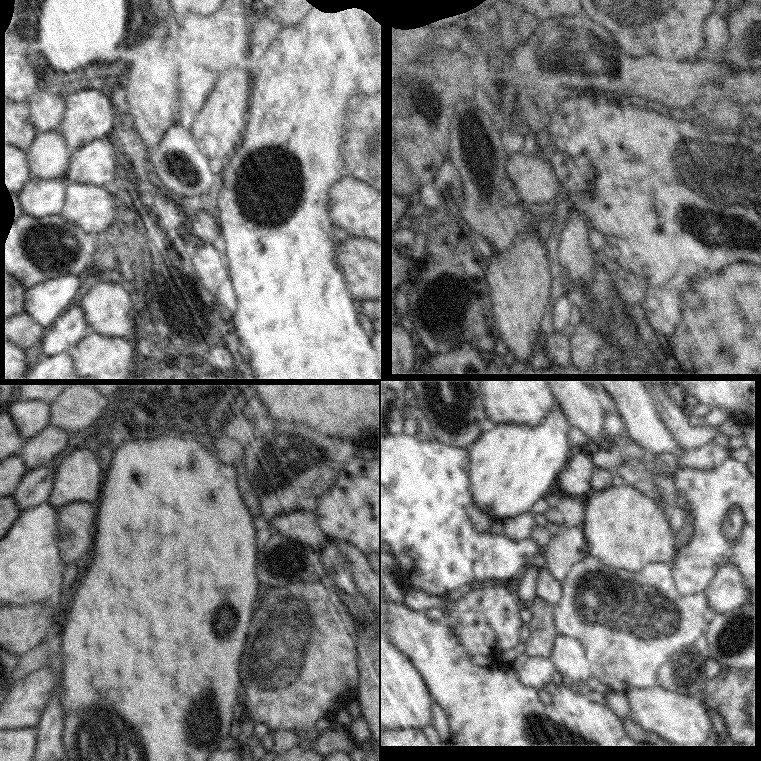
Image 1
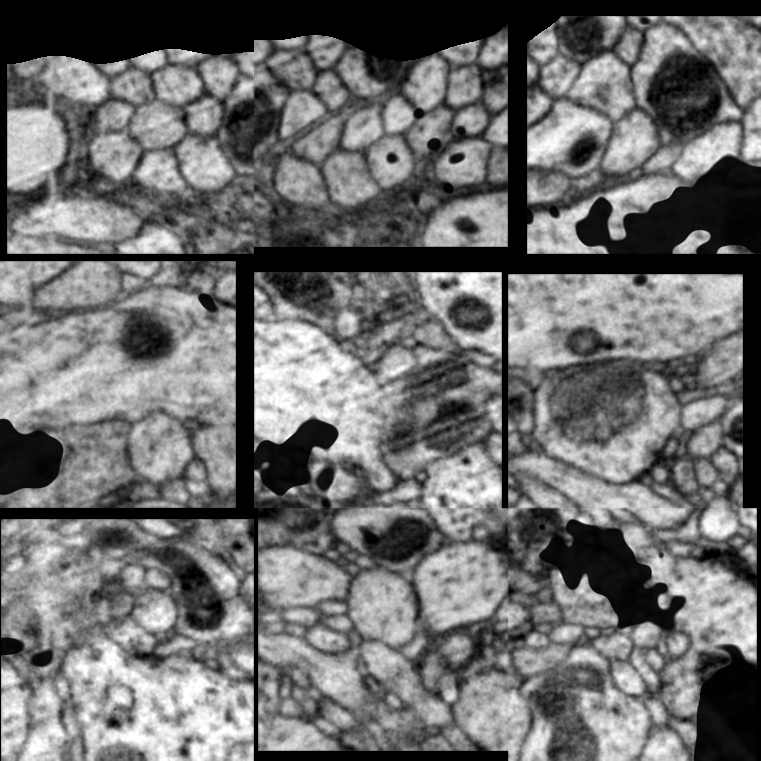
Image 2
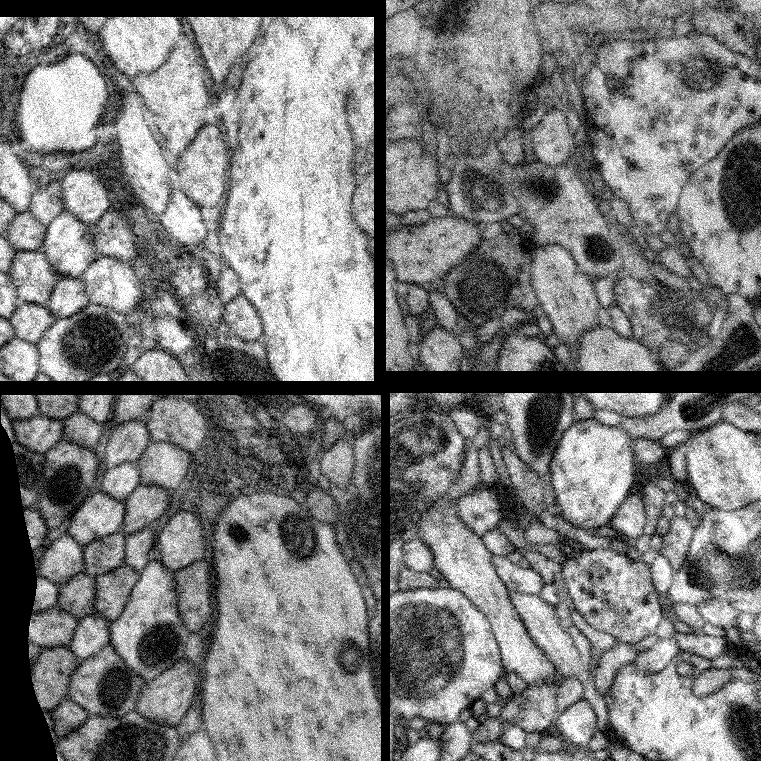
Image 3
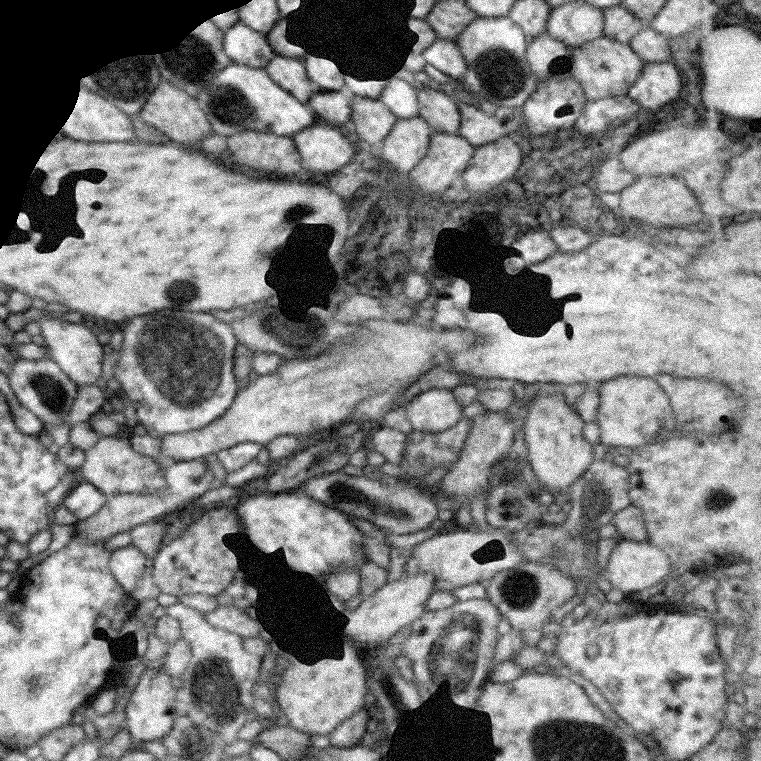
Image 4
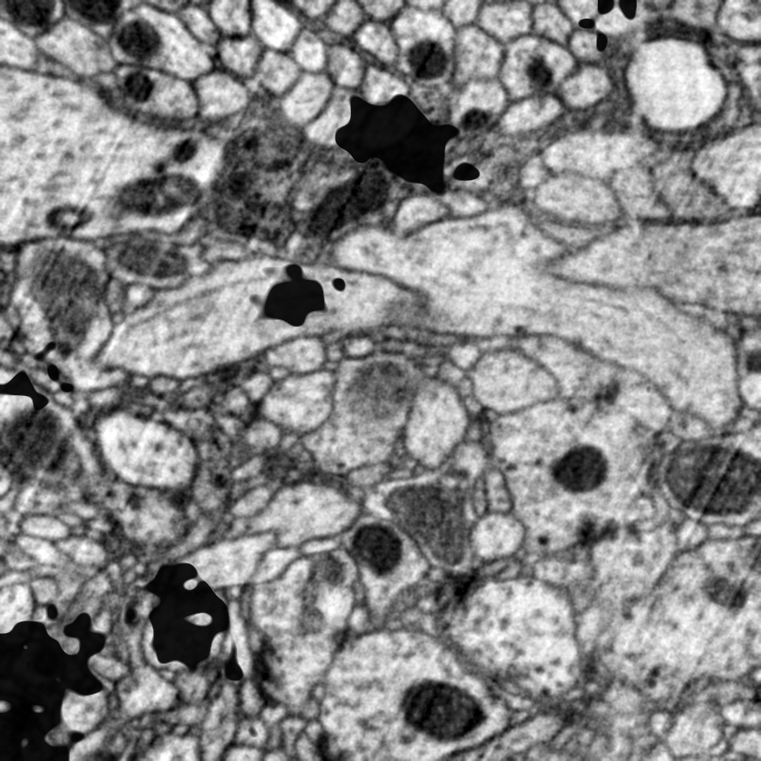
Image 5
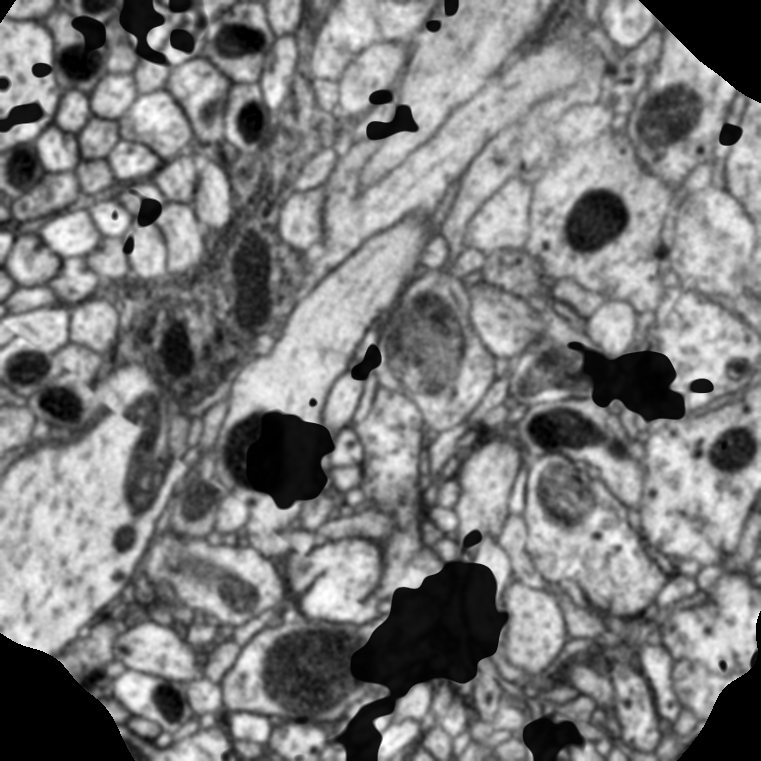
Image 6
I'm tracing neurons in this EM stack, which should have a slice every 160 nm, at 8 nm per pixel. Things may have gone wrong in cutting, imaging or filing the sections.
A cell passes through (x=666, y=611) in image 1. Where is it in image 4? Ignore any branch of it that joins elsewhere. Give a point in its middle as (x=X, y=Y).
(x=217, y=688)

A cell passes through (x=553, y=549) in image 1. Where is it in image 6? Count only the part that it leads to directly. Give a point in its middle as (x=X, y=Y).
(x=414, y=705)

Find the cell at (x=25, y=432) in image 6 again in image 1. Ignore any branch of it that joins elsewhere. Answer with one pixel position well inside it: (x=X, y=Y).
(x=17, y=628)

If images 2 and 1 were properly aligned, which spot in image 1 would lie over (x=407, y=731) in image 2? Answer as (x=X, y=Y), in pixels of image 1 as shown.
(x=652, y=439)

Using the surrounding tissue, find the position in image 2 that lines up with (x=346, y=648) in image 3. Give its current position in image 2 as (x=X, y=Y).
(x=579, y=340)

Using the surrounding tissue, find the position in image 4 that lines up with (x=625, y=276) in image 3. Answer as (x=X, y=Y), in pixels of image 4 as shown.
(x=496, y=610)

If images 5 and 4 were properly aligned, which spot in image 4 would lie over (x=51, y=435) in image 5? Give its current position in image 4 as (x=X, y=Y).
(x=181, y=508)

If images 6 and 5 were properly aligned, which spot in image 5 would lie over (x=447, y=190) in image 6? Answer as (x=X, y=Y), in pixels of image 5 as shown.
(x=518, y=329)

